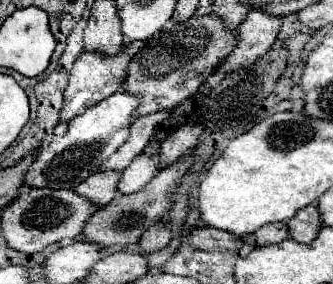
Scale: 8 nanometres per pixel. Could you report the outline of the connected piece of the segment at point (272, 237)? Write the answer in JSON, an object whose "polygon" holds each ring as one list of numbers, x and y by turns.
{"polygon":[[273,222,255,232,255,242,257,246,267,246,267,244,277,244,289,236,287,226,283,222]]}

